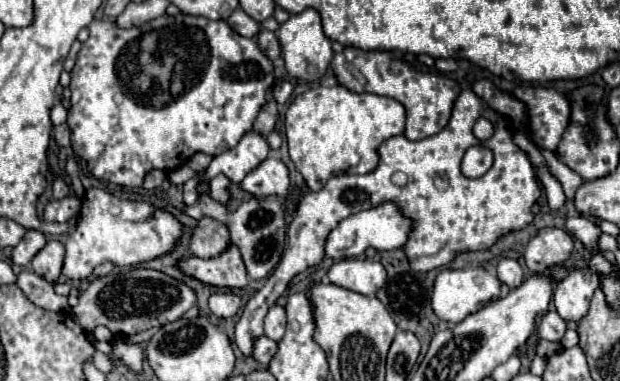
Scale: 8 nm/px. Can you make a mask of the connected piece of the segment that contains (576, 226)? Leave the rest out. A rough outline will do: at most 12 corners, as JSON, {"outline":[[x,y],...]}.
{"outline":[[582,215],[566,219],[566,231],[584,245],[584,259],[598,253],[602,231]]}

